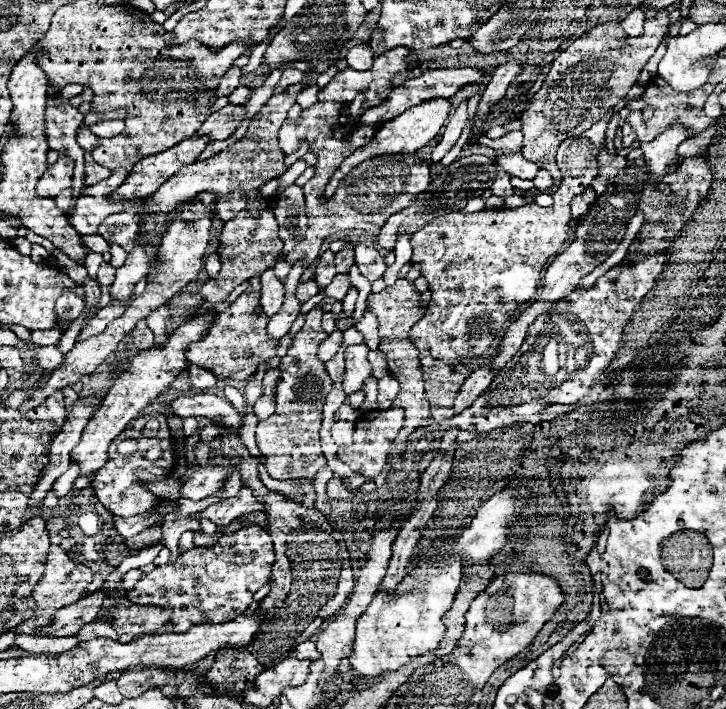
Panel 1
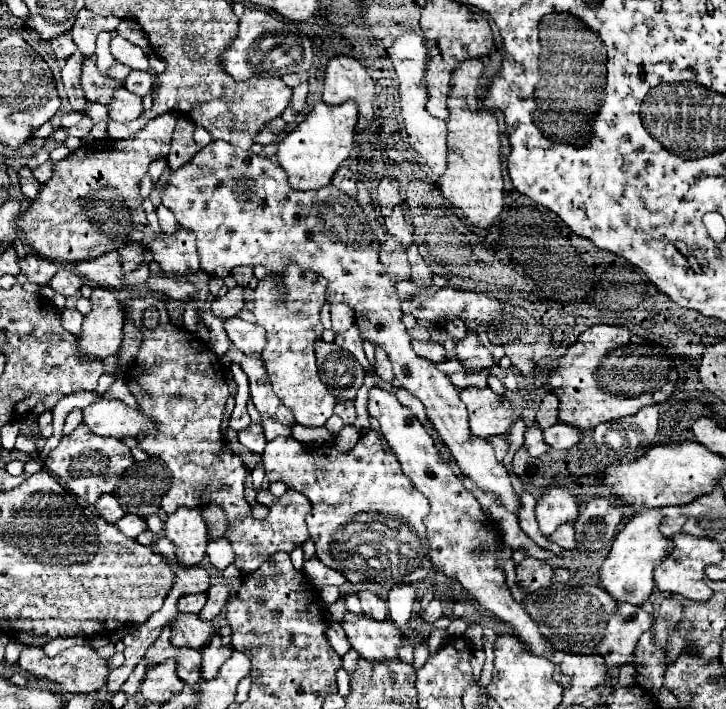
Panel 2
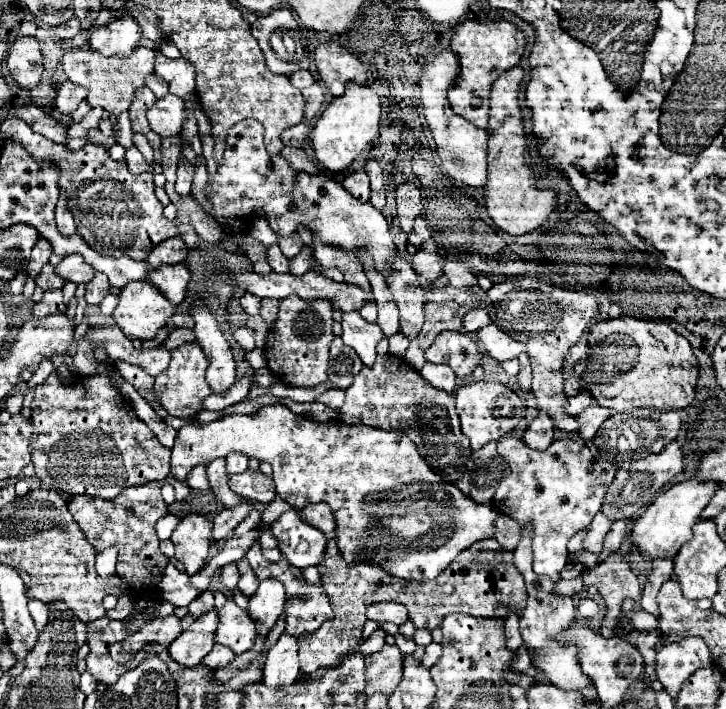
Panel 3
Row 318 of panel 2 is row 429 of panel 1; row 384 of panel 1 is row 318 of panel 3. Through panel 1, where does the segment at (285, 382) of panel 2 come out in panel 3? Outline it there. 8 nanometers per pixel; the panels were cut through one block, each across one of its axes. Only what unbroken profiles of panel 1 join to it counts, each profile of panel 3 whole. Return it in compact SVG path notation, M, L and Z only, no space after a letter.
M300 296L282 298L278 318L272 324L264 344L270 372L290 386L312 388L320 382L326 382L328 346L334 340L332 322L332 306L328 300L302 300Z

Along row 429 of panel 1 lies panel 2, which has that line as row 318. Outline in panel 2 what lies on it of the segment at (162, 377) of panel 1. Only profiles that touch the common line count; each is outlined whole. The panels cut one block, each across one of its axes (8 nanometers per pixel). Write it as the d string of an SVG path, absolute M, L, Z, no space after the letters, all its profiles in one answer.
M94 288L90 296L92 312L84 316L80 354L88 358L106 358L120 350L122 328L126 322L126 312L114 292L104 288Z

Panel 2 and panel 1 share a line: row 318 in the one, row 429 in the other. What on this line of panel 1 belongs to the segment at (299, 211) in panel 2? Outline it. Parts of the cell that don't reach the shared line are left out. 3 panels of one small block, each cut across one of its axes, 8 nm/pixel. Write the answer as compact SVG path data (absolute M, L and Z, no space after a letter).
M402 408L374 411L374 417L356 422L354 444L344 448L338 454L338 458L346 462L354 472L360 472L368 478L376 478L382 472L388 448L396 440L402 426L404 426Z

